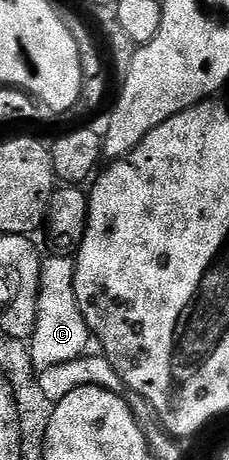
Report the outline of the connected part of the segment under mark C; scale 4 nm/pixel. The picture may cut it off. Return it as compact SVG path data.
M46 256L40 264L37 319L28 342L30 359L36 372L77 360L88 352L89 343L90 329L76 299L75 260L72 256Z

